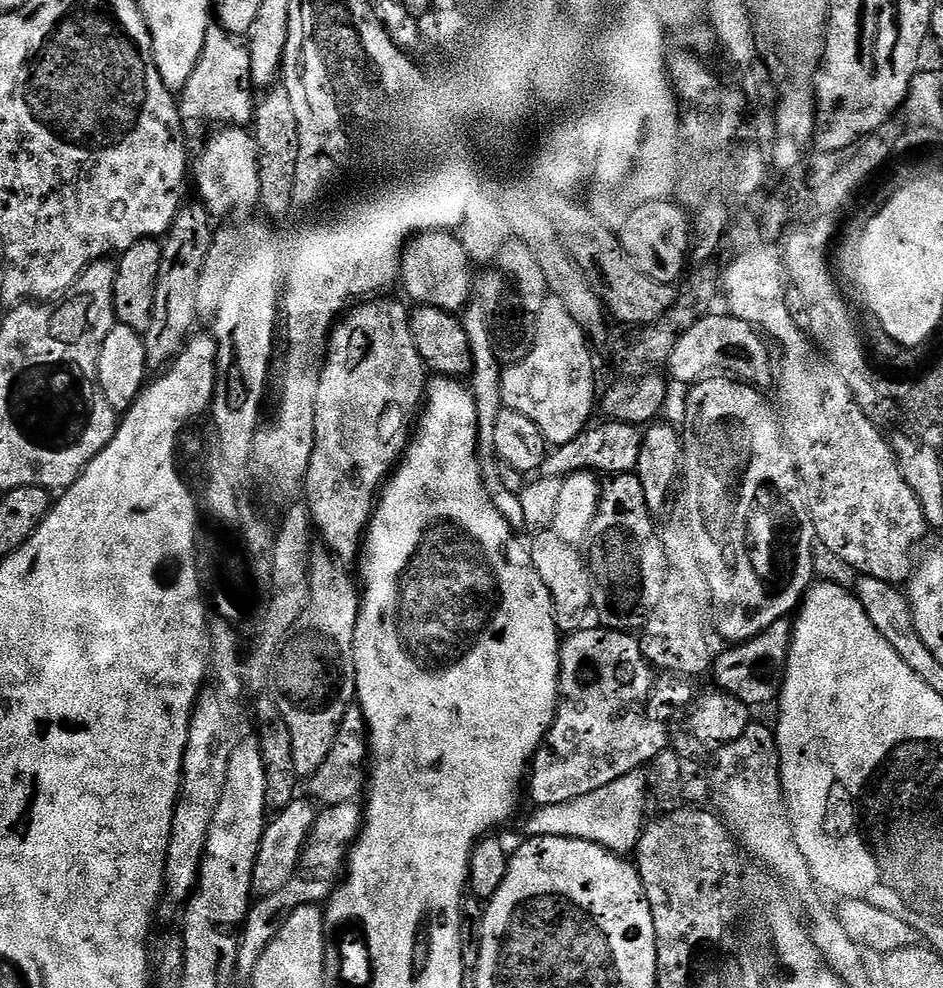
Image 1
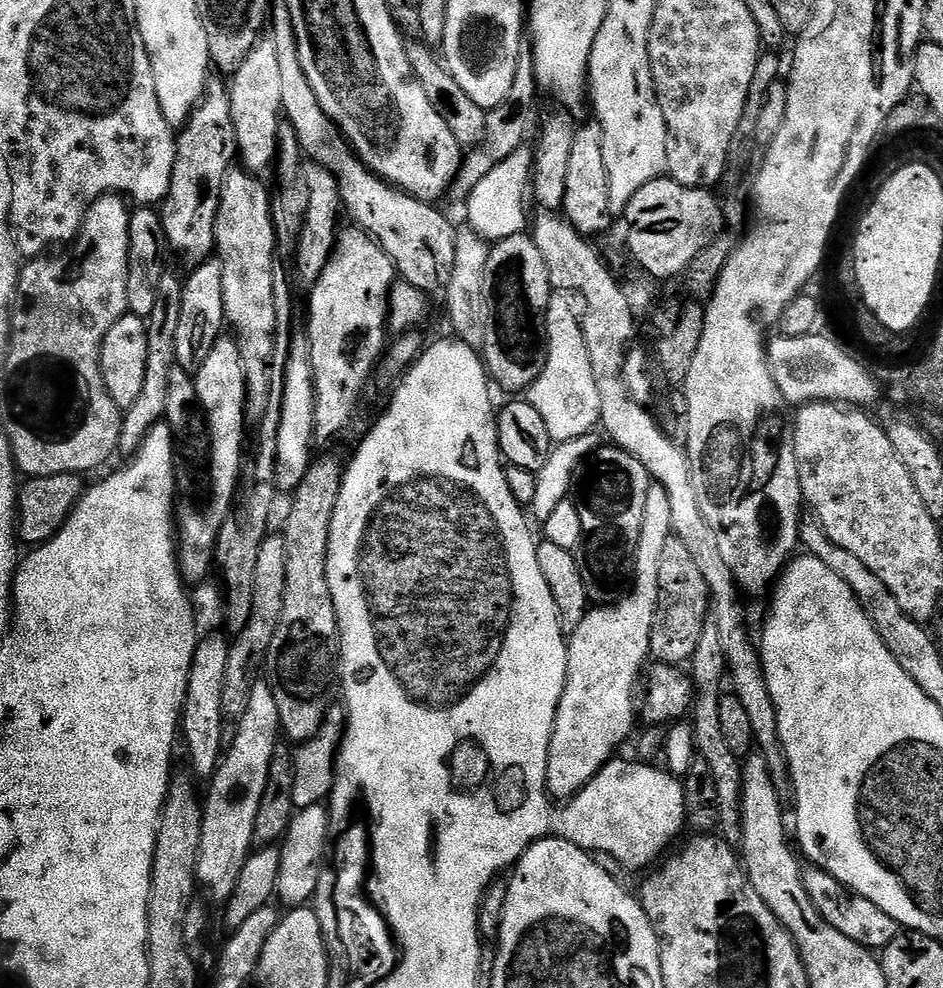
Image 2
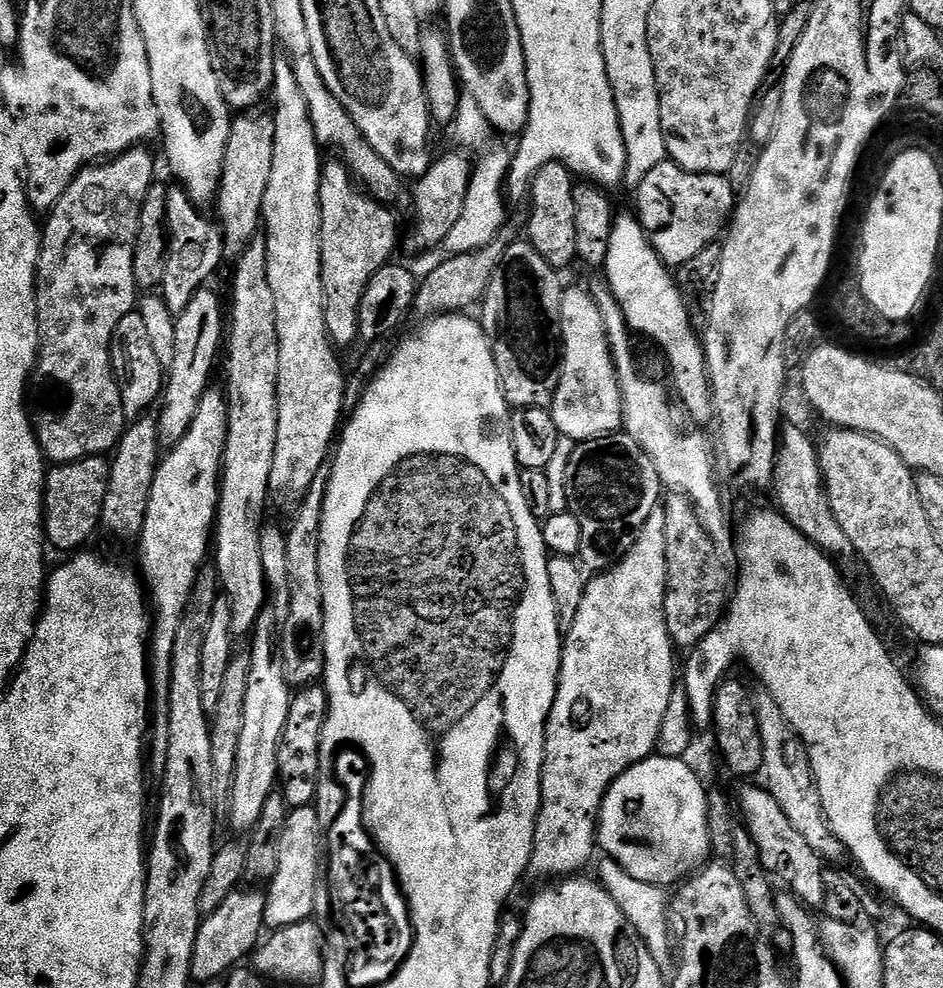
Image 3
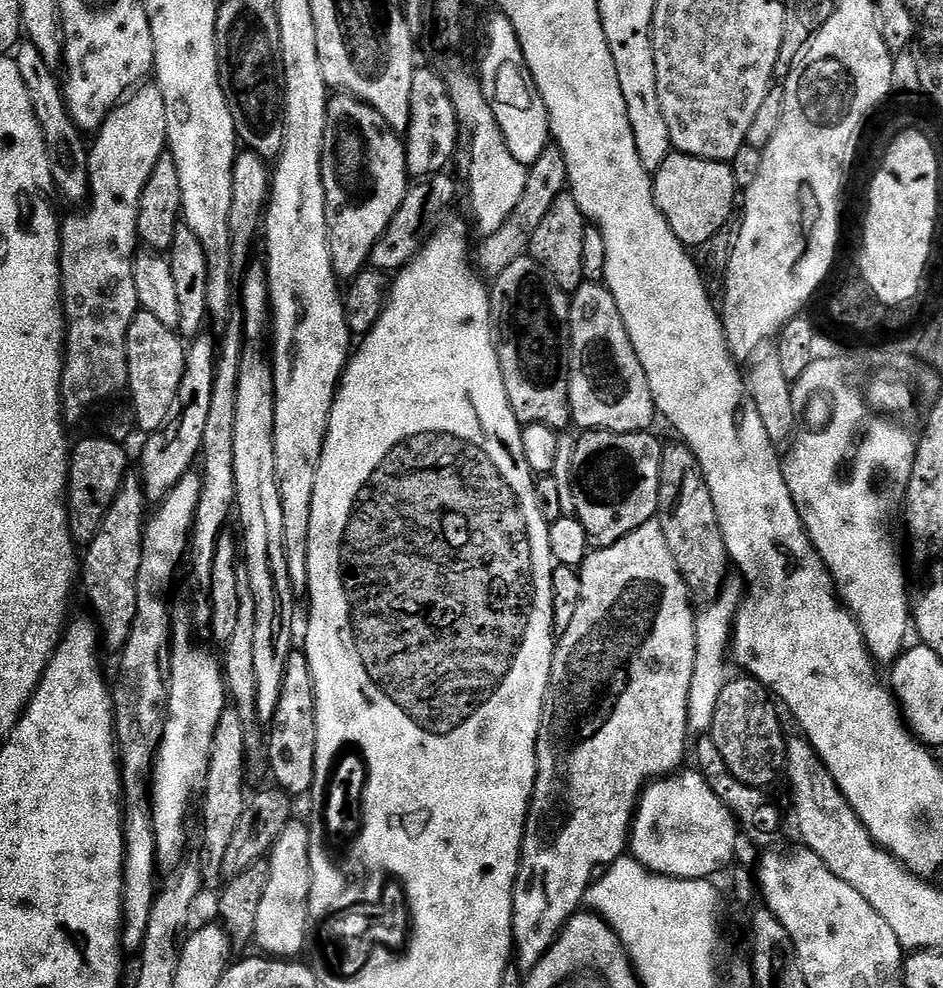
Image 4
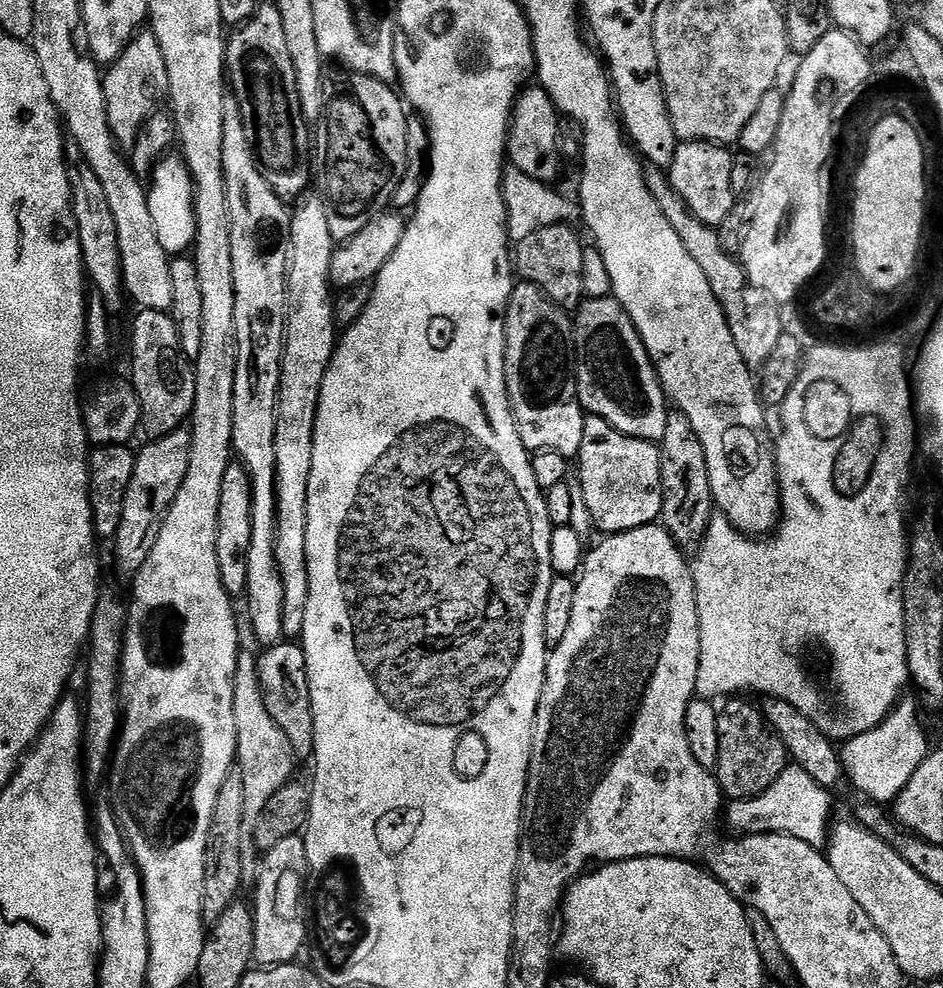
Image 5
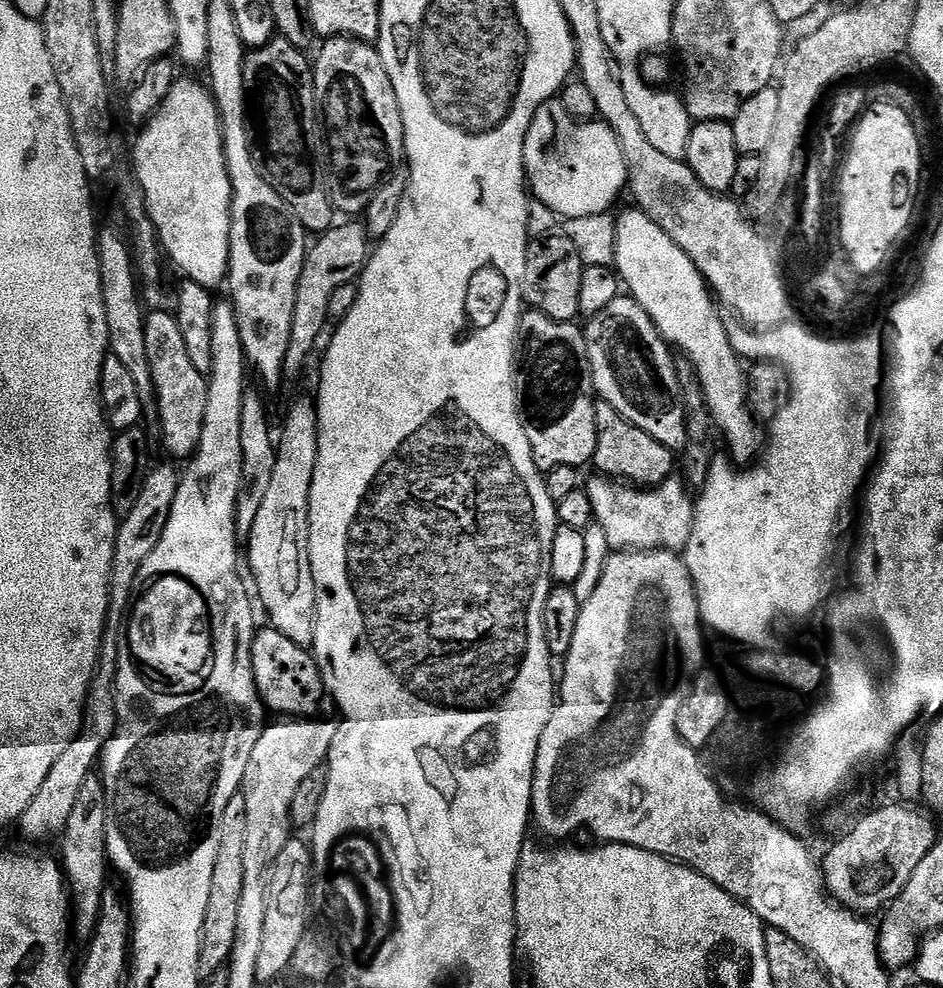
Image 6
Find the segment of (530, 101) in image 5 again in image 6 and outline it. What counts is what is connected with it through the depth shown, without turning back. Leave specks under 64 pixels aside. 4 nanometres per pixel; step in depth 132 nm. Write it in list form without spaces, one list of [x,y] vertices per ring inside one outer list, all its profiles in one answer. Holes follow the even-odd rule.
[[[556,98],[538,106],[530,122],[524,143],[524,174],[531,195],[565,221],[603,217],[628,183],[626,158],[622,158],[614,130],[599,118],[578,122]]]

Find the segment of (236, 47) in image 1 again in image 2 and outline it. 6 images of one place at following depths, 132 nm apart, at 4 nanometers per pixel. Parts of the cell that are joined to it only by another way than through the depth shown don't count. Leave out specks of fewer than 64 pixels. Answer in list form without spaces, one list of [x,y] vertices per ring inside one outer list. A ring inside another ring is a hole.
[[[216,78],[209,79],[203,98],[192,110],[192,119],[179,129],[170,190],[158,208],[171,251],[176,251],[188,266],[203,264],[215,253],[220,195],[225,178],[233,171],[237,146],[225,81],[223,84]]]

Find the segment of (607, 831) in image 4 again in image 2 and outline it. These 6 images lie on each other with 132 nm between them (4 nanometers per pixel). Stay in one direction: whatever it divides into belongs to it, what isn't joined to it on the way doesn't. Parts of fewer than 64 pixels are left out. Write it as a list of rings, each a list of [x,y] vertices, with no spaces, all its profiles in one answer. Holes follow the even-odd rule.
[[[653,483],[646,498],[646,510],[642,514],[642,534],[638,538],[636,551],[636,575],[630,585],[630,591],[619,600],[593,607],[582,618],[582,626],[574,630],[568,640],[568,673],[558,702],[556,720],[552,724],[552,741],[548,747],[548,795],[557,801],[564,802],[583,793],[584,788],[596,775],[605,771],[609,760],[628,740],[632,727],[638,723],[638,696],[636,687],[641,687],[642,673],[650,660],[650,634],[658,606],[658,565],[662,559],[662,550],[666,547],[669,536],[673,535],[670,498],[661,484]]]

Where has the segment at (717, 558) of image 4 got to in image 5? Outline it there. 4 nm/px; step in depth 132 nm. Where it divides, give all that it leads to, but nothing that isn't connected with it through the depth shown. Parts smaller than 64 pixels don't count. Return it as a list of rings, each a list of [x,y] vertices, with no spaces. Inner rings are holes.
[[[679,410],[669,411],[666,434],[658,441],[662,470],[662,527],[681,546],[699,545],[714,515],[710,474],[706,470],[706,450],[694,434],[694,426]]]

